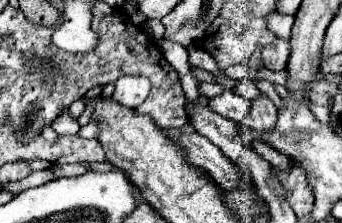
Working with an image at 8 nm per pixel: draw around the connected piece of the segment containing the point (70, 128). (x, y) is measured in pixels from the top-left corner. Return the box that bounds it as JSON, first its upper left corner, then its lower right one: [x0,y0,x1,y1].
[53,112,79,136]

